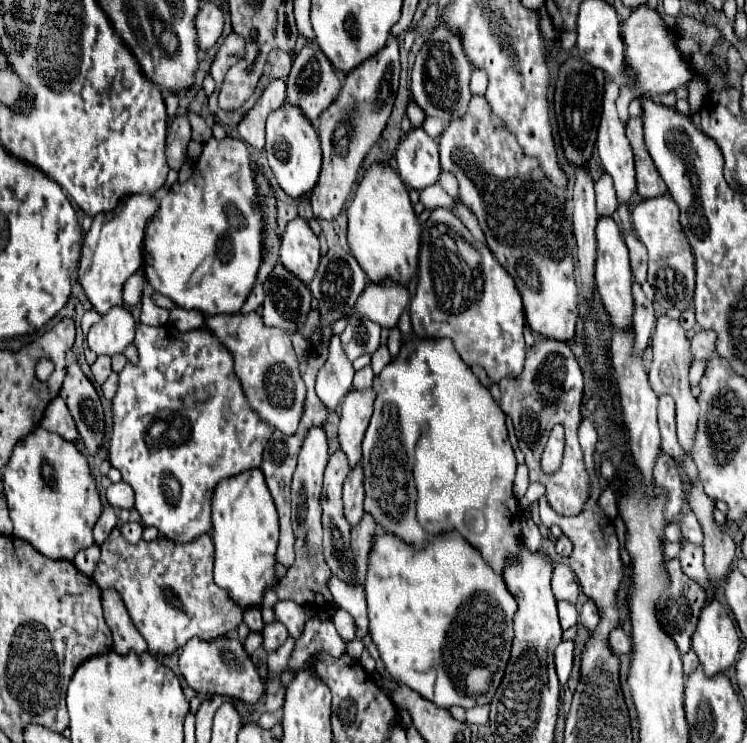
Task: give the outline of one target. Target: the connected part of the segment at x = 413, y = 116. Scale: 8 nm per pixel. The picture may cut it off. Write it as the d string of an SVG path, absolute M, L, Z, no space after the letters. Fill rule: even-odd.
M411 101L409 107L407 107L407 117L411 119L413 127L421 127L421 123L423 123L423 119L425 119L425 113Z

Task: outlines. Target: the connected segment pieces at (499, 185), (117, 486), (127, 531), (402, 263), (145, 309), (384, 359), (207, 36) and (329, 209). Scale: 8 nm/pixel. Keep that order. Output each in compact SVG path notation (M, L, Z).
M473 95L465 117L449 121L439 137L441 169L451 171L459 181L459 201L475 213L487 247L503 269L513 277L525 305L525 317L533 331L543 337L557 341L569 341L575 335L577 317L581 315L581 297L575 281L575 261L573 261L573 231L565 219L565 205L557 197L555 187L547 181L545 173L539 169L539 161L527 157L517 145L515 137L503 127L501 119L495 117L483 95Z
M119 481L119 483L113 483L109 489L107 489L107 501L111 507L115 507L117 511L121 509L133 509L135 505L135 495L133 495L133 489Z
M129 521L129 523L125 523L125 525L121 527L121 535L123 535L123 539L129 541L129 543L139 543L139 541L143 539L143 525Z
M373 163L371 167L367 167L357 183L355 197L349 203L347 215L347 241L353 257L359 261L367 277L371 277L371 281L381 281L389 277L401 285L407 285L417 271L421 229L415 221L409 193L399 173L387 163Z
M143 273L143 307L141 307L141 323L145 325L165 325L167 319L169 319L169 311L159 307L155 301L153 301L153 285L147 281L145 273Z
M381 345L381 347L377 349L377 353L371 357L371 367L373 367L373 373L375 373L375 375L379 375L379 373L381 373L381 369L383 369L389 361L391 361L389 349L387 349L387 345Z
M203 3L197 17L195 17L195 27L197 27L197 45L201 51L211 49L217 39L221 37L223 31L223 13L215 3Z
M395 37L373 57L363 61L351 73L347 73L343 87L335 101L319 117L319 139L323 147L323 167L315 189L309 193L309 203L313 215L325 221L333 221L345 207L353 185L357 183L357 173L367 151L377 143L381 131L391 115L397 87L399 87L399 41Z

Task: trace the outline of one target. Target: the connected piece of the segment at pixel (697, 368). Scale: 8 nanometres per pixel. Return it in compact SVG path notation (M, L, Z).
M693 361L693 363L691 363L689 379L691 392L694 396L698 396L700 394L699 379L701 379L701 375L703 375L703 369L705 369L705 361Z

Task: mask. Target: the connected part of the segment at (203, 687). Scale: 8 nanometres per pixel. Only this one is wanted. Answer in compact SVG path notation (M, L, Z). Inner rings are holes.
M217 637L211 641L203 641L203 639L187 641L187 645L181 649L181 655L179 655L179 669L187 685L195 693L205 697L229 695L253 705L259 701L263 693L263 683L259 679L259 673L255 671L249 655L245 653L243 643L237 639Z

